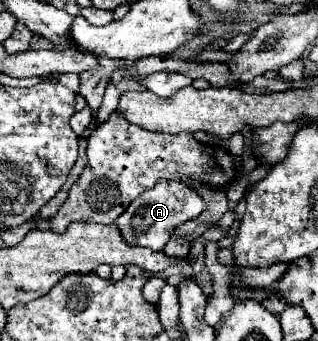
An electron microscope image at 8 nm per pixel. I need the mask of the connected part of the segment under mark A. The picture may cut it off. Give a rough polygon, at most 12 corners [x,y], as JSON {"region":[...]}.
{"region":[[156,182],[116,220],[130,246],[162,250],[206,202]]}

